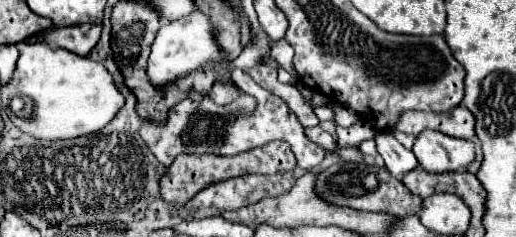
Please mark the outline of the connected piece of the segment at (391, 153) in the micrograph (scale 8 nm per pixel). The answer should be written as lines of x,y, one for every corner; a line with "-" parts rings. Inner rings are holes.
376,133
374,141
376,141
376,149
378,149
380,157
384,159
388,171
394,177
400,177
402,179
404,173
408,173
414,167
418,167
418,161
416,161
414,153
410,149
406,149
402,143
398,143
394,135

